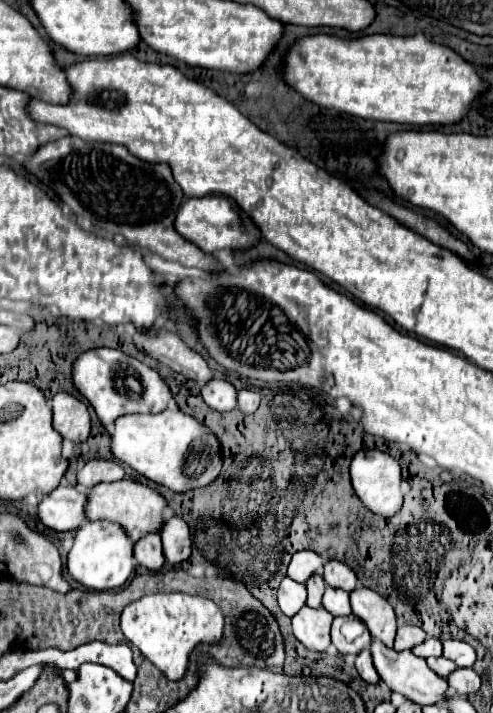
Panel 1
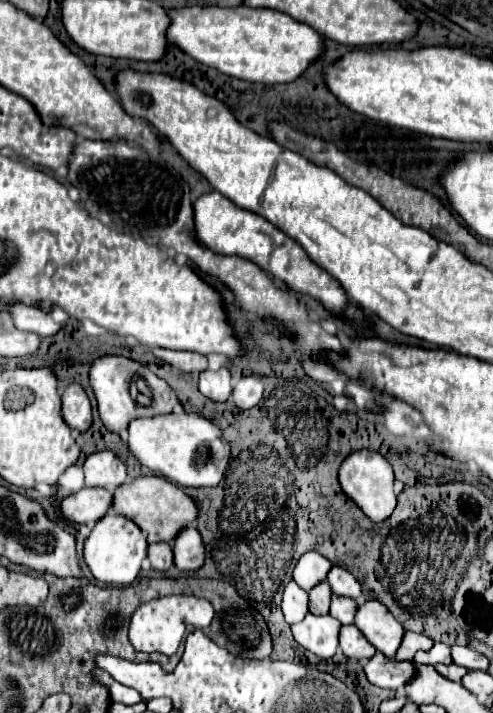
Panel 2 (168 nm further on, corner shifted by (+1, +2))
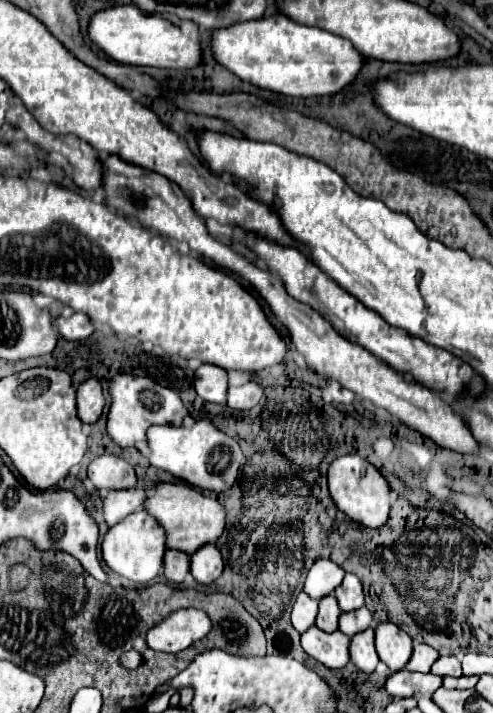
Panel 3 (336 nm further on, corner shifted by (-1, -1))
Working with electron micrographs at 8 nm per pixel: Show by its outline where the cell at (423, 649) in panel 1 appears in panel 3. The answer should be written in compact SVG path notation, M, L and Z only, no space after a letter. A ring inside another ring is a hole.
M440 656L434 666L432 666L432 672L438 674L438 676L462 676L462 670L460 670L460 662L456 656Z

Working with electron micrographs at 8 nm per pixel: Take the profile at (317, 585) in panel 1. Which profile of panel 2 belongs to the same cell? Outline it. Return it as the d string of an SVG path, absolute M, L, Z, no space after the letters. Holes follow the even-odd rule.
M320 581L316 587L312 587L308 591L308 597L310 597L310 613L314 613L314 615L328 613L328 605L330 605L330 597L332 597L328 581Z

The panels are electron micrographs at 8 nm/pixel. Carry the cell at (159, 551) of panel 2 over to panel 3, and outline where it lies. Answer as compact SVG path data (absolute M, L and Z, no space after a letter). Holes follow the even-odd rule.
M168 550L166 562L164 562L164 576L170 582L180 584L180 582L184 582L188 572L190 572L190 556L180 550Z

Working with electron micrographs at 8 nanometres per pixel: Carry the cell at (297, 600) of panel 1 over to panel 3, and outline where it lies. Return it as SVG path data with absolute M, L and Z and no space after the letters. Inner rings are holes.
M304 592L298 594L298 598L294 602L294 608L292 608L292 624L294 624L294 628L302 634L310 626L314 626L316 614L318 614L318 602L314 602Z

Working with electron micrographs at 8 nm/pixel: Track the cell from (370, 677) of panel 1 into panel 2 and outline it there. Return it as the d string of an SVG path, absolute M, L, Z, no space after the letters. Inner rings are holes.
M376 653L366 661L364 673L368 681L376 687L398 689L414 675L414 665L408 661L388 659L384 653Z

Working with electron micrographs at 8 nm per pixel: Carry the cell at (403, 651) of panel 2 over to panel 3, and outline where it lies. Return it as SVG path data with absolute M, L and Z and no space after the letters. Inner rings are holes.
M414 644L414 654L410 662L406 664L406 670L410 672L430 672L430 666L438 660L438 652L426 644Z

